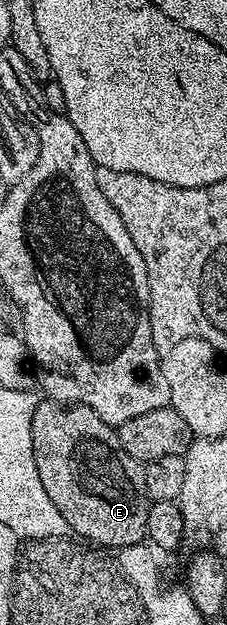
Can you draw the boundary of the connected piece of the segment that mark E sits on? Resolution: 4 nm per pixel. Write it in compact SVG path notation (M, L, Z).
M49 398L43 399L43 401L43 404L42 401L35 403L32 422L30 423L30 429L32 430L32 454L36 462L36 474L40 474L40 486L44 486L44 494L48 494L48 498L52 498L52 506L56 506L56 510L60 510L64 522L68 522L68 526L72 526L72 530L76 530L76 534L80 534L83 540L88 540L97 547L127 548L133 544L143 543L147 539L148 510L152 501L148 490L144 486L143 465L131 458L124 450L124 446L120 446L120 438L115 425L104 422L104 418L100 418L100 414L96 414L96 410L92 410L83 404L64 405Z

